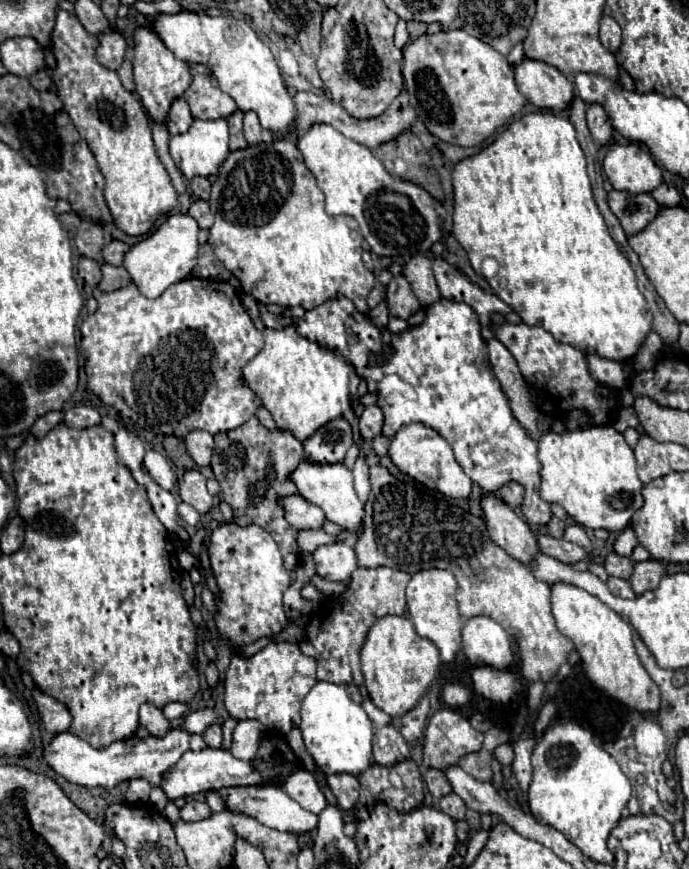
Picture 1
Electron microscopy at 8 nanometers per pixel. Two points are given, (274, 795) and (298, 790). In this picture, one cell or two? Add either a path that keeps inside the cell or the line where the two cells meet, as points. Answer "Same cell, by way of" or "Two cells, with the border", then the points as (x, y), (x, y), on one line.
Two cells, with the border (280, 785), (293, 800), (299, 803), (301, 808), (319, 815)

